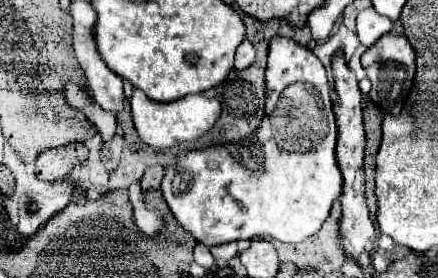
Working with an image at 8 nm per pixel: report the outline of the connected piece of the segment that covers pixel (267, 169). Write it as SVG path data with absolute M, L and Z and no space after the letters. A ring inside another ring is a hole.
M275 37L269 47L265 87L265 117L257 131L239 141L197 151L179 151L165 169L161 191L167 205L183 229L193 233L193 237L207 247L265 235L283 243L299 243L321 229L323 221L329 217L333 201L341 197L343 175L335 159L337 123L323 63L311 49L293 39ZM291 83L307 83L307 87L291 87Z

